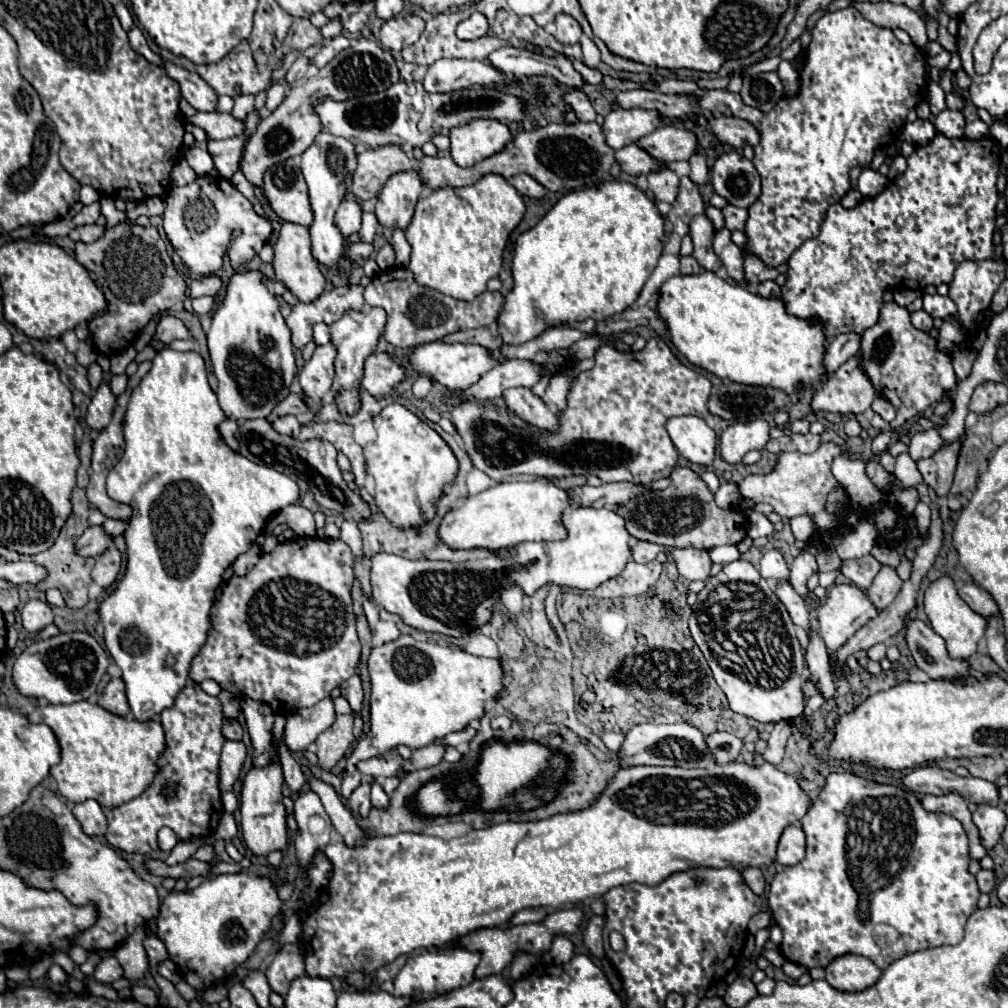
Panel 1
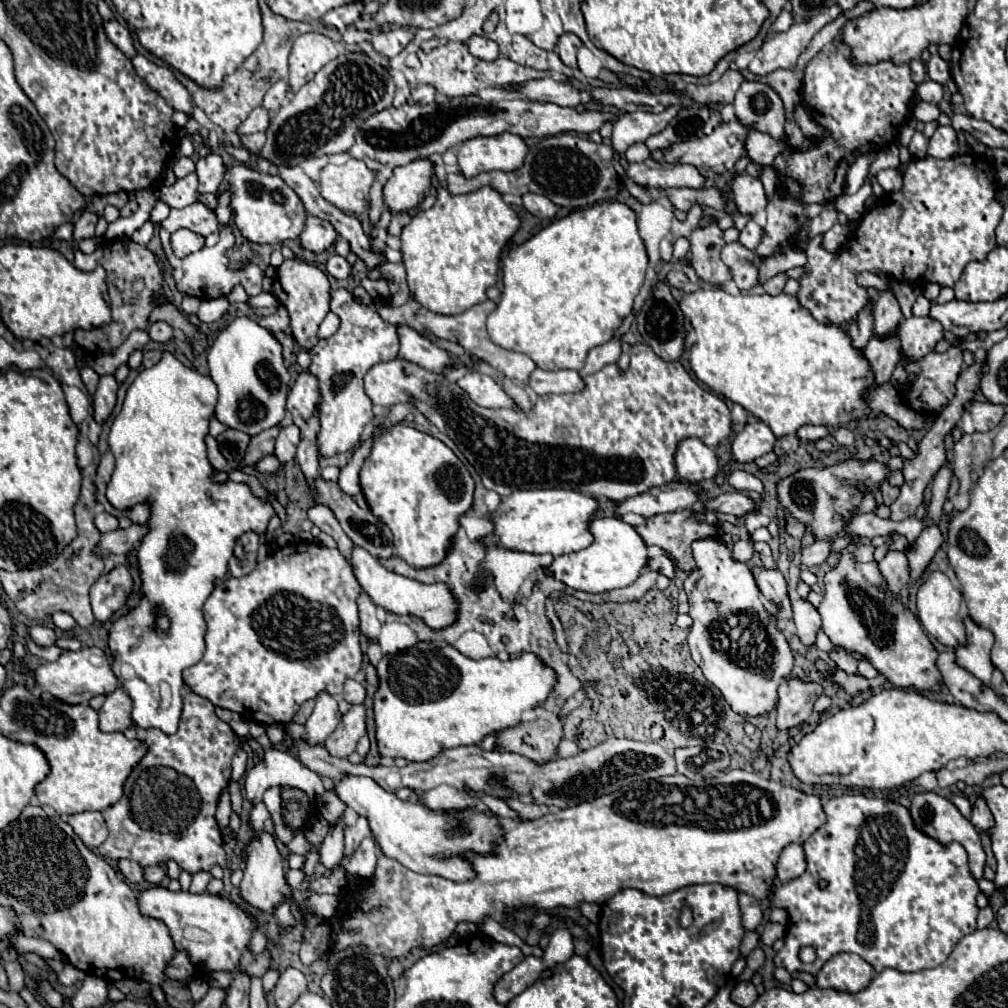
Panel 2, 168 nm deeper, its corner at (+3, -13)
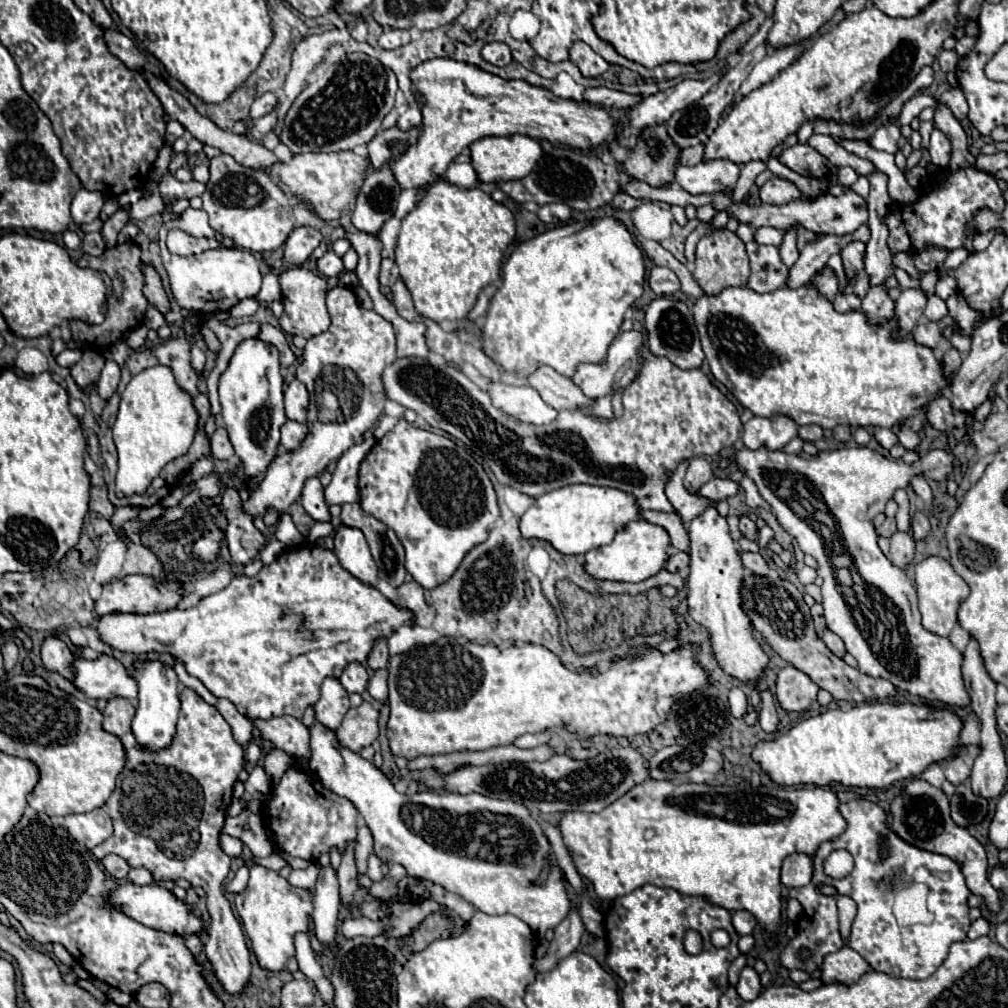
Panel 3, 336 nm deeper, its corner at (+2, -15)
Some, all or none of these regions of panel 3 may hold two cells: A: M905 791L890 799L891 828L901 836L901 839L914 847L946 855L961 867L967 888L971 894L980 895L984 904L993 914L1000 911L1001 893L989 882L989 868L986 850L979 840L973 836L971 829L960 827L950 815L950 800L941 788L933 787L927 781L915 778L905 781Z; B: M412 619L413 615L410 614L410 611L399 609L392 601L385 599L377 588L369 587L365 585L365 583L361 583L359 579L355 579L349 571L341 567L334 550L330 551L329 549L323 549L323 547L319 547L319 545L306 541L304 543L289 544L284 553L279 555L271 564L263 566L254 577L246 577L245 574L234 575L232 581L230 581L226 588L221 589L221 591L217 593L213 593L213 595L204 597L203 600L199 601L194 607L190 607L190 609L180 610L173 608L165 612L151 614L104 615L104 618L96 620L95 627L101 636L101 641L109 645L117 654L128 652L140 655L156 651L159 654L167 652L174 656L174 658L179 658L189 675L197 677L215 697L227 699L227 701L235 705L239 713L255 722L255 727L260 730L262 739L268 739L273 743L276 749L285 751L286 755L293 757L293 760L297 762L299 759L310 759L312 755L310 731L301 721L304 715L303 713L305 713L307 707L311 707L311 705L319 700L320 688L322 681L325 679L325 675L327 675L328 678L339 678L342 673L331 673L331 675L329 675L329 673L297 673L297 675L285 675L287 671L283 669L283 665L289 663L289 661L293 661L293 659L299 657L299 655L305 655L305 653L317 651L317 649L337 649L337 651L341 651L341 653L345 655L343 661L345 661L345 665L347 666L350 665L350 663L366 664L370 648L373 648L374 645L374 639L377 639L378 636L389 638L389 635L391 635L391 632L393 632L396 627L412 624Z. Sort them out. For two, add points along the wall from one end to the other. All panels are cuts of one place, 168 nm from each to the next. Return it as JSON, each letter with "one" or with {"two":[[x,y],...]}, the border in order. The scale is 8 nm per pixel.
{"A":"one","B":{"two":[[300,720],[293,716],[283,715],[267,719],[257,718],[253,721]]}}

